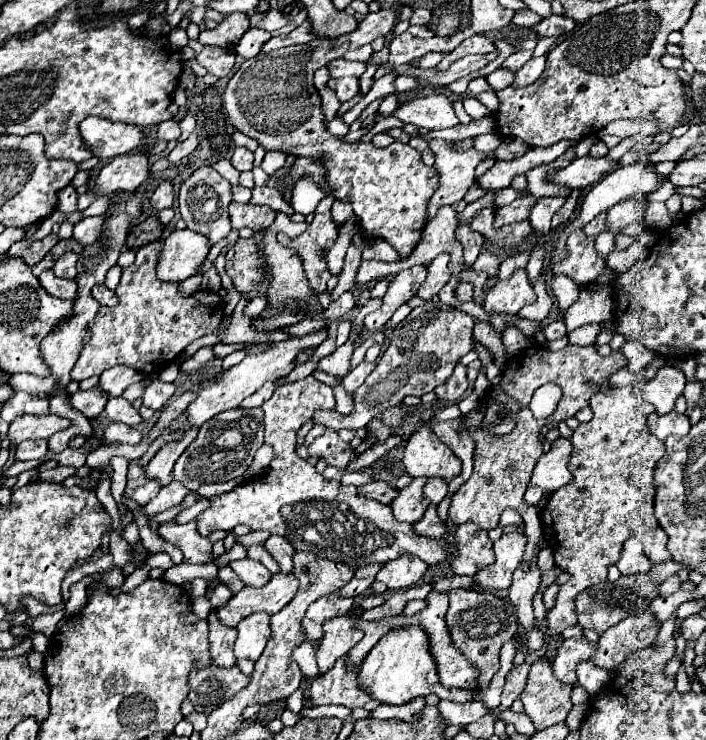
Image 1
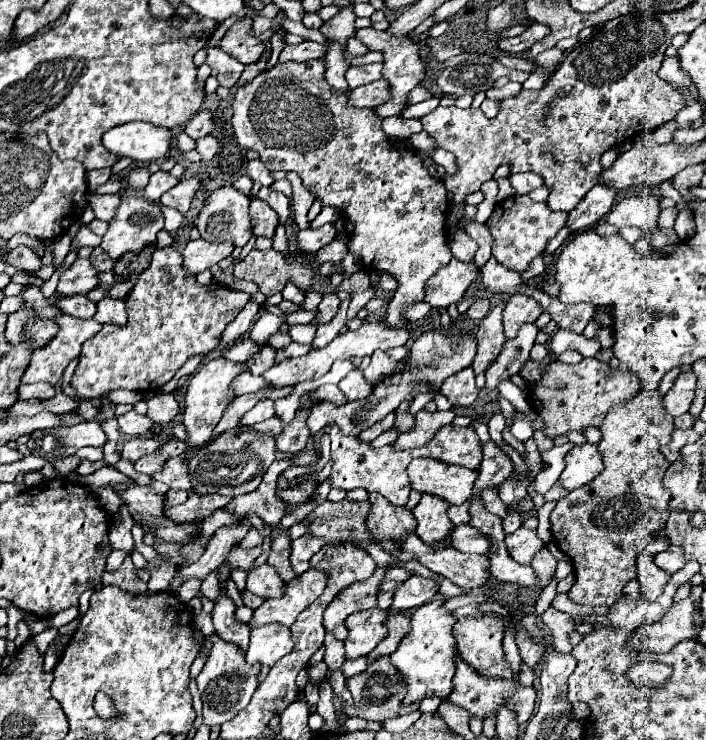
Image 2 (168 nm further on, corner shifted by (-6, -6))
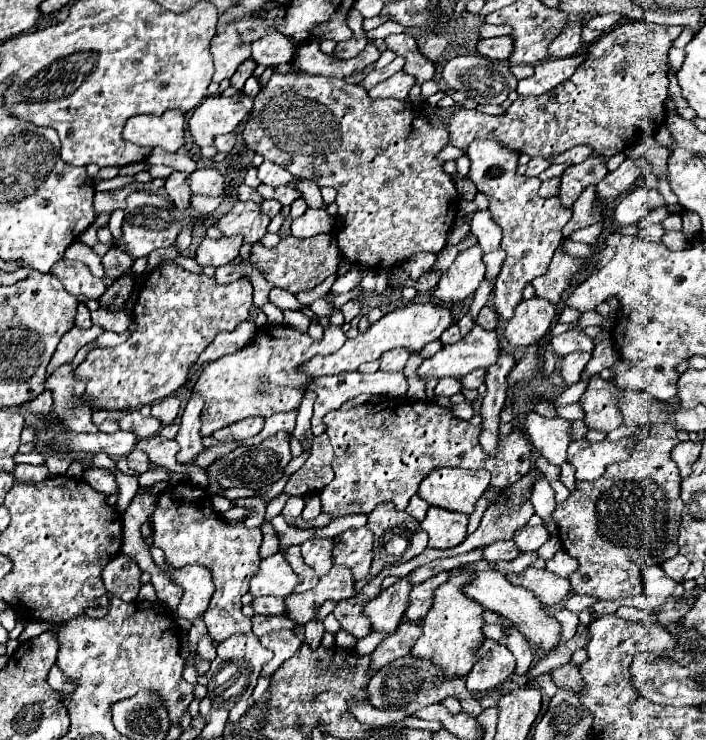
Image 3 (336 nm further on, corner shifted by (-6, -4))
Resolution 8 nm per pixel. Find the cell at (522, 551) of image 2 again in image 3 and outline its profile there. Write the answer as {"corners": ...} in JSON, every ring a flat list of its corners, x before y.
{"corners":[[524,526,522,530,518,530,518,534,514,534,514,542,522,552,536,552,546,540,550,538,550,532,544,526]]}

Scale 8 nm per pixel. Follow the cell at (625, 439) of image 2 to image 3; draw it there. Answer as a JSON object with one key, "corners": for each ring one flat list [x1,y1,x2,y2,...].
{"corners":[[618,388,622,396,618,398,618,410,626,426,654,424,650,432,638,432,632,454,626,462,618,462,606,468,606,472,594,482,576,480,576,490,564,502,558,502,552,518,558,524,562,548,580,562,578,570,570,576,572,592,594,596,598,600,618,600,626,596,638,596,644,592,642,586,642,566,648,558,656,558,658,564,678,554,678,526,682,522,682,500,680,500,680,474,676,462,670,458,672,448,680,442,676,438,674,422,670,410,662,408,662,402,654,400,644,390]]}

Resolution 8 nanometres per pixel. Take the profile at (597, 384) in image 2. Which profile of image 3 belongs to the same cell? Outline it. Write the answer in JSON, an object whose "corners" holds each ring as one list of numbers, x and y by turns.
{"corners":[[594,376,580,400,584,408,584,422,590,430,612,432,622,424,622,414,616,408,618,390,608,380]]}

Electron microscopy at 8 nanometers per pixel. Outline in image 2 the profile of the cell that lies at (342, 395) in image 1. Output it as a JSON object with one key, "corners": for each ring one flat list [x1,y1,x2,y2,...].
{"corners":[[325,384,320,386,318,390,314,390,314,396,310,397,310,400,306,402,306,406,309,406,310,404,312,404,312,402,324,400,330,400,330,402,334,402,336,406,342,406,344,402,348,402,337,385]]}

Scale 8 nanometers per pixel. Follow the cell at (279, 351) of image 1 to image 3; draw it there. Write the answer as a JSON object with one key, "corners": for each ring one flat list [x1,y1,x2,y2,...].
{"corners":[[432,302,410,304,406,308,398,308,398,310,390,312,390,314,386,314,380,322,372,324,368,332,358,334,352,340,346,340,346,344,338,352,328,354,328,356,314,356,310,362,306,362,302,366,302,370,306,374,312,374,312,376,330,376,330,374,358,370,360,364,378,360,386,350,392,350,392,348,412,348,412,350,420,352,428,342,438,340,440,334,446,328,450,328,454,322,456,322,456,318,452,316,448,306,432,304]]}

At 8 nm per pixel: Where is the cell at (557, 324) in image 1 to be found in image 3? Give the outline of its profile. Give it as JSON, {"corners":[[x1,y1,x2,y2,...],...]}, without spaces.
{"corners":[[570,330,552,338,552,348,558,356,566,356,572,352,592,352,594,340,588,338,582,330]]}

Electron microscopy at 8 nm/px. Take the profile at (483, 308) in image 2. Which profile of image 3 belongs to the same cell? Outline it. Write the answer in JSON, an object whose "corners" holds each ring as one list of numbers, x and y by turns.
{"corners":[[484,306,476,318,478,326,486,328,486,330,496,330,498,326,498,314,494,314,494,308,492,306]]}

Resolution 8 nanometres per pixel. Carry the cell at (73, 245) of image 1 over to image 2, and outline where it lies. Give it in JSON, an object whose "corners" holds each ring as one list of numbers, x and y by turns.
{"corners":[[100,246,92,250,90,262,94,264,94,268,96,268,98,272,106,272,106,270,112,270,112,268,114,268,114,262,106,256,106,252,104,252]]}

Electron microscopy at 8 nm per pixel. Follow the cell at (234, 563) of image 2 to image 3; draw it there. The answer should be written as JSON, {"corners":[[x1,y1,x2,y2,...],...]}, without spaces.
{"corners":[[188,482,172,484,158,496,156,510,152,514,152,538,154,546,164,550,166,560,172,568,198,564,212,572,216,592,212,596,212,604,204,614,204,622,208,634,216,642,222,642,232,634,252,632,250,618,242,614,240,598,248,592,250,576,260,566,258,548,262,544,262,530,246,528,244,524,228,524,210,502,210,494,200,486,190,488]]}

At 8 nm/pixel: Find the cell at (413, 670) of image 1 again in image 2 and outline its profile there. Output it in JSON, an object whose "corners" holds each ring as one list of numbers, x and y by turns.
{"corners":[[436,596,432,602,422,604,422,608,416,608,414,614,410,616,410,632,400,640,398,648,390,654,392,666,400,672,404,678,408,692,406,698,402,700,402,706,420,702,422,698,432,698,438,696,442,700,448,700,452,692,452,676,454,676,454,650,456,650,456,640,452,634,452,626,456,618,452,618,450,612,442,608,444,598]]}

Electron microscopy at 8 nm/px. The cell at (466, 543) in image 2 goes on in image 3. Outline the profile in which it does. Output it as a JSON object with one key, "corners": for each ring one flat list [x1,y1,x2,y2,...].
{"corners":[[512,540,490,544,490,546,486,546,486,550,484,550,484,558,486,558,488,562,500,562,500,560,510,562,510,560,518,558,520,554,522,554,522,552,518,550,518,546,514,546]]}

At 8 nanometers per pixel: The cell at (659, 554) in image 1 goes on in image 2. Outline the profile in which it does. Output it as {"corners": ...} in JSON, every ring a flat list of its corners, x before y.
{"corners":[[670,544,664,552,658,552,656,554,656,564,666,570,668,574,674,574,676,570,680,570,684,566,684,554,682,554,682,548]]}

